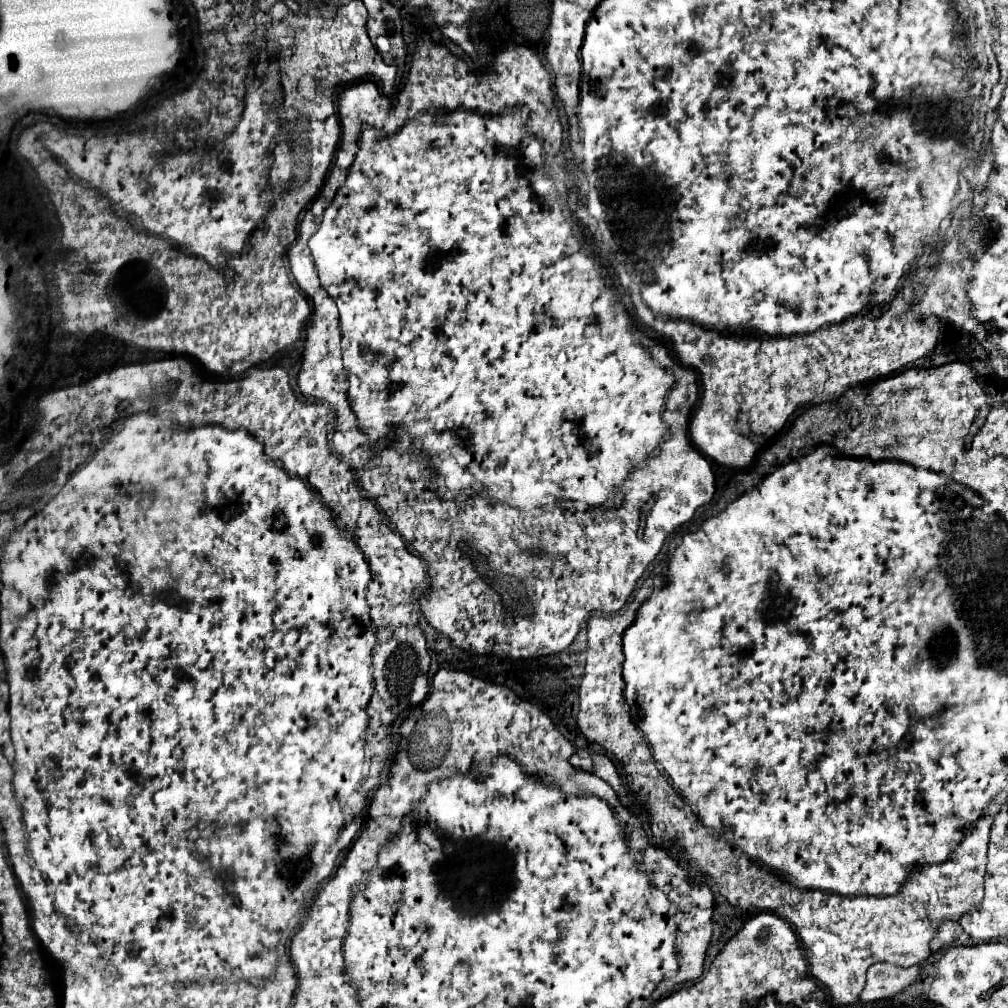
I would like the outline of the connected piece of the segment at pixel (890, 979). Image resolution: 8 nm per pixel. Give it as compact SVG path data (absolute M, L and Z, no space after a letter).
M877 962L867 970L867 984L861 992L863 1002L875 1002L891 998L897 992L911 986L919 976L919 966L899 968L887 962Z

